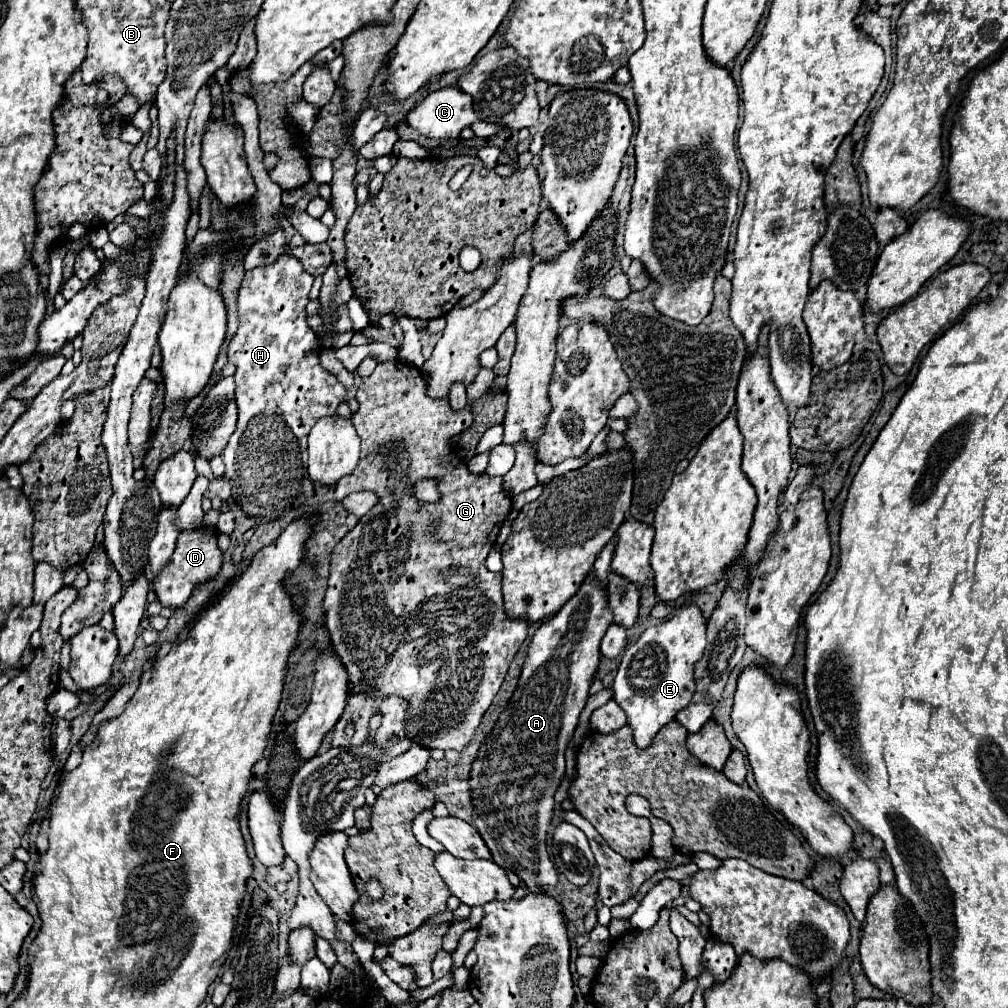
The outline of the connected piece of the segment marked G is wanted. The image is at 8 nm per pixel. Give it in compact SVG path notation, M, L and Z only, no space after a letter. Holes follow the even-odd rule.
M385 361L379 363L375 367L375 371L359 381L357 385L357 401L359 401L359 411L353 415L353 425L357 429L357 435L361 437L361 461L355 467L355 471L351 473L351 477L343 477L343 481L339 481L339 489L361 489L361 491L371 491L377 493L379 503L359 519L359 523L337 543L337 547L331 553L331 571L329 571L329 585L327 585L327 593L323 599L325 605L325 623L331 635L331 643L333 649L337 651L337 655L343 659L347 671L349 671L349 689L351 691L365 691L371 695L401 695L405 697L411 705L409 705L409 715L407 715L407 733L421 745L429 747L429 749L455 749L455 751L463 751L475 729L481 723L483 713L489 709L489 705L493 703L505 673L509 669L509 663L513 661L515 653L519 651L519 647L523 645L525 637L527 637L527 629L529 629L529 621L519 617L519 619L509 619L505 613L505 605L503 605L503 595L501 595L501 573L493 573L485 567L485 557L487 553L493 549L497 533L505 521L505 517L509 515L511 509L511 497L505 493L503 489L503 477L489 477L487 473L481 475L473 475L467 465L459 459L457 451L451 447L449 439L453 439L453 435L457 435L457 431L465 431L471 425L471 403L475 403L475 399L479 399L481 395L485 395L491 387L495 379L493 369L481 367L479 375L475 375L475 383L467 385L467 405L459 411L455 411L449 405L449 399L431 399L427 395L427 383L423 383L423 375L419 369L403 363L403 361ZM419 479L435 479L437 481L437 491L441 493L437 503L421 503L415 497L413 491L413 483L417 483Z

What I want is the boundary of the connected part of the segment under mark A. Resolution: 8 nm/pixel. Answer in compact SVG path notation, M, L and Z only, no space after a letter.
M589 577L589 579L581 585L581 589L575 593L575 597L569 599L569 601L563 605L563 609L561 609L559 613L555 613L551 619L547 619L547 621L537 629L537 633L533 635L531 645L529 645L529 649L527 649L527 659L525 659L525 663L523 663L523 671L521 671L521 677L519 677L519 685L517 685L517 689L515 689L511 701L507 703L505 711L501 713L497 725L493 727L491 735L489 735L489 737L485 739L485 743L481 745L481 749L479 749L479 753L477 753L477 759L473 761L473 769L471 769L471 797L473 797L473 805L475 805L475 811L473 811L473 815L475 815L475 817L473 817L473 819L475 819L475 827L477 827L477 831L481 833L485 845L489 847L489 851L491 851L491 855L493 855L493 861L495 861L497 865L501 865L503 869L515 871L515 873L519 875L519 879L523 879L525 885L527 885L531 891L541 891L541 885L555 885L555 883L557 883L557 873L555 873L553 863L549 861L547 843L545 843L545 839L547 839L547 825L549 825L551 815L553 815L553 795L555 795L555 791L557 791L557 787L559 787L559 783L561 783L561 777L563 777L563 773L565 773L565 749L567 749L567 743L569 743L569 739L573 737L573 731L575 731L575 727L577 727L577 723L579 723L579 715L581 715L581 711L583 711L583 707L585 707L585 703L587 703L587 697L589 697L589 685L591 685L593 675L595 675L597 665L599 665L599 641L601 641L603 633L607 631L607 627L609 627L611 621L613 621L613 615L611 615L611 611L609 611L609 607L607 607L607 595L605 595L603 587L601 587L599 583L595 583L593 577Z

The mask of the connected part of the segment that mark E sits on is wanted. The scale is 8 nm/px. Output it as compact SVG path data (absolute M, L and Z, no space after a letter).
M691 603L679 607L675 615L661 625L647 627L639 639L627 647L613 681L613 699L627 713L627 723L633 729L637 747L647 747L657 731L669 723L677 711L689 705L695 691L693 665L703 657L705 645L703 613Z

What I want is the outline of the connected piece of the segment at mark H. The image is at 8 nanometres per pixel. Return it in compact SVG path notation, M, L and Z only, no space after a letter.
M279 255L275 263L261 265L245 271L239 297L239 329L229 341L227 359L237 367L235 371L235 399L239 409L237 429L223 451L225 479L231 483L231 497L247 517L277 519L297 505L313 499L313 483L307 479L307 435L315 421L327 415L335 415L345 401L345 387L321 367L319 351L321 339L309 327L305 305L309 303L309 291L313 275L309 275L301 261L291 255Z

